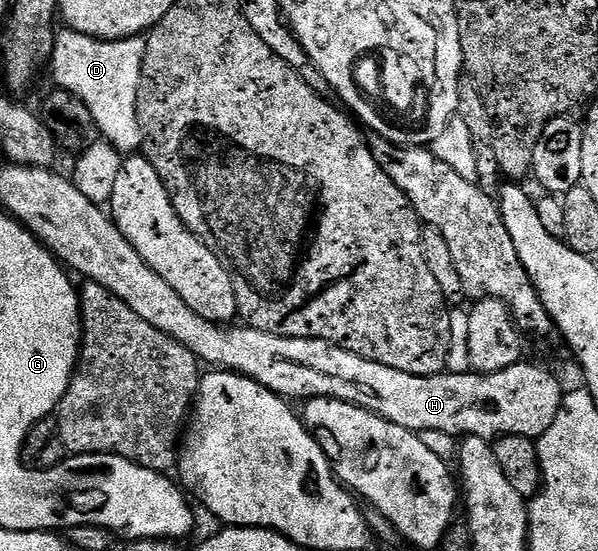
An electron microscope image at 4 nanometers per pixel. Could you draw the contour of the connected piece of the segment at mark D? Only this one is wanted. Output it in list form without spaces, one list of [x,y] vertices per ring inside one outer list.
[[[68,27],[62,30],[57,33],[51,58],[53,77],[57,80],[54,81],[56,88],[71,91],[71,95],[87,103],[87,111],[91,111],[91,119],[95,119],[98,134],[122,155],[136,154],[141,149],[137,96],[145,54],[145,37],[99,41]]]

